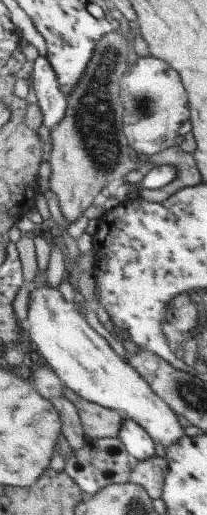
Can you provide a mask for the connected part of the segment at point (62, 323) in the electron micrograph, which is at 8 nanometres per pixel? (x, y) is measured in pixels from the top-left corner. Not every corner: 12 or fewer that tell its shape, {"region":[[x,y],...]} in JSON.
{"region":[[60,288],[29,297],[28,338],[66,387],[167,449],[177,412]]}

